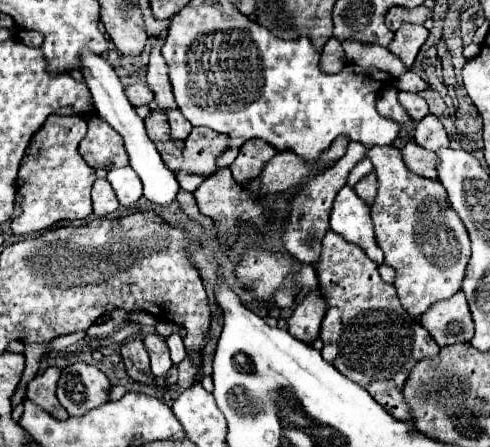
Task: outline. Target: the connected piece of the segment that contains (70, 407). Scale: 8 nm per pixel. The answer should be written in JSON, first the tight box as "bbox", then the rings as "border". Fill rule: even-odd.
{"bbox":[57,362,109,416],"border":[[[85,362],[67,366],[57,384],[57,400],[69,416],[85,416],[85,412],[109,402],[109,392],[109,378]]]}

